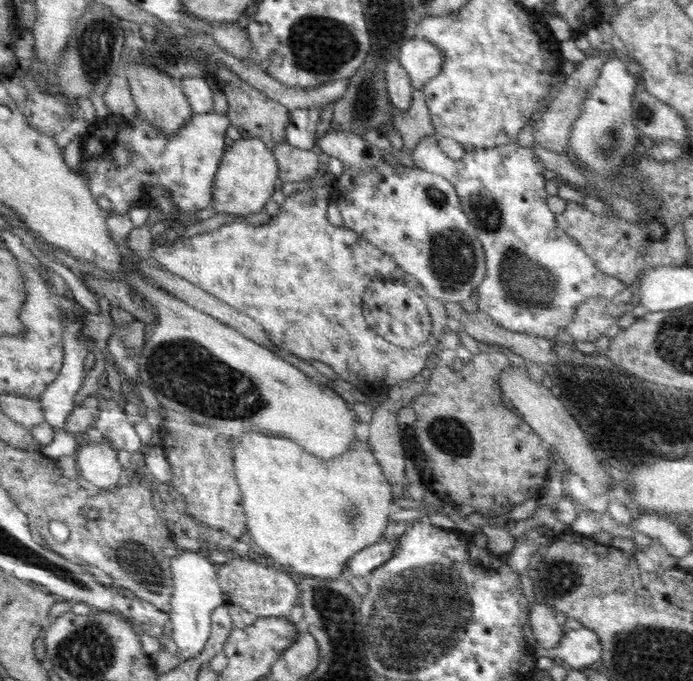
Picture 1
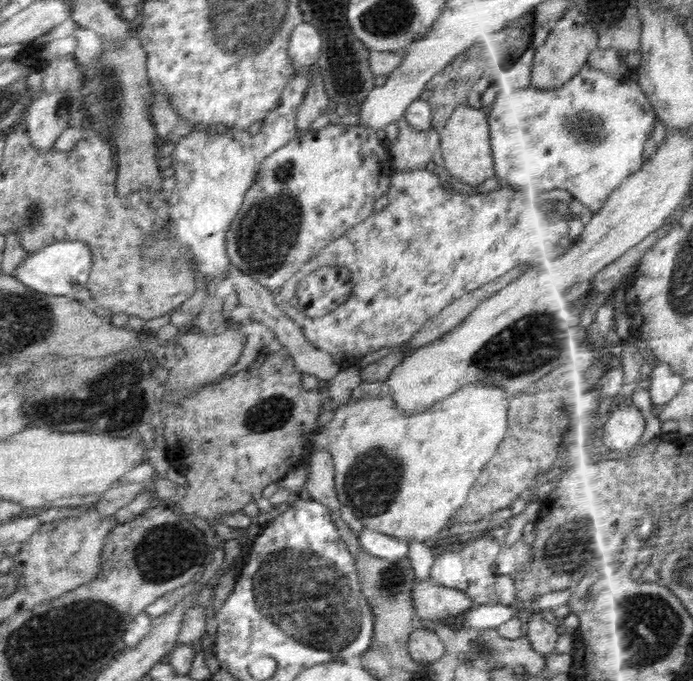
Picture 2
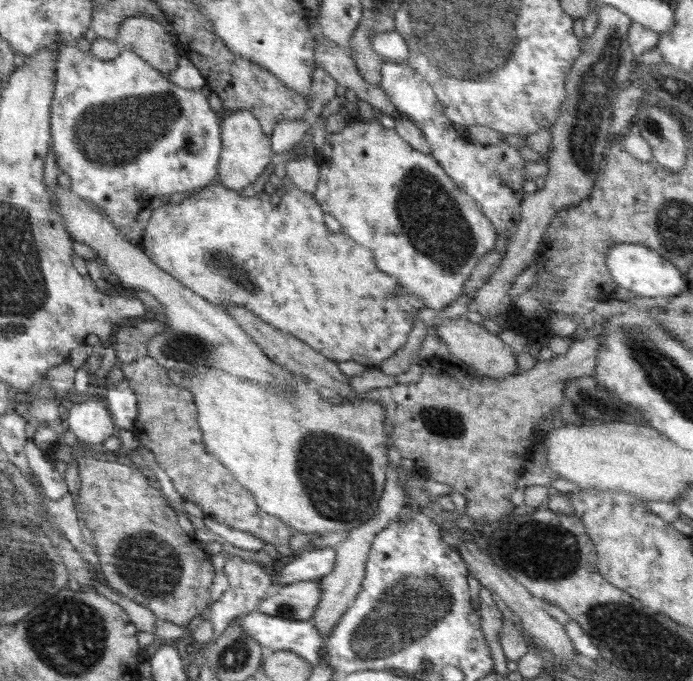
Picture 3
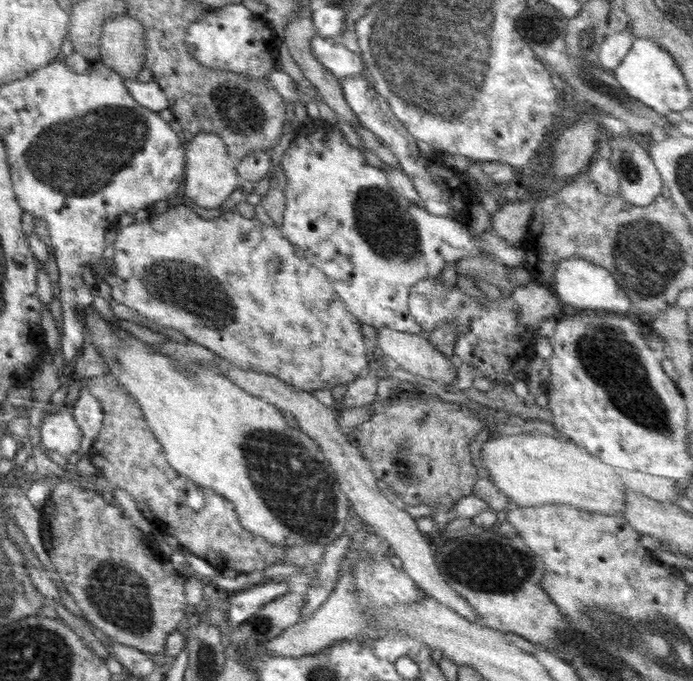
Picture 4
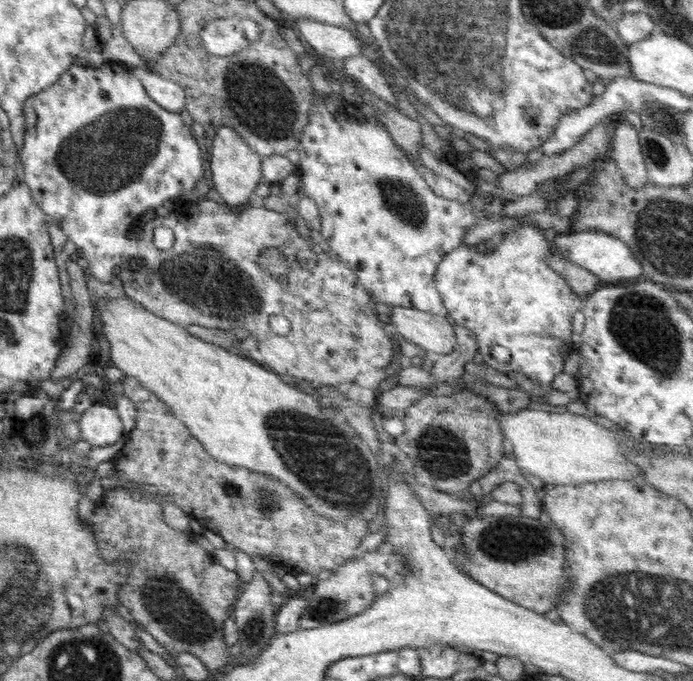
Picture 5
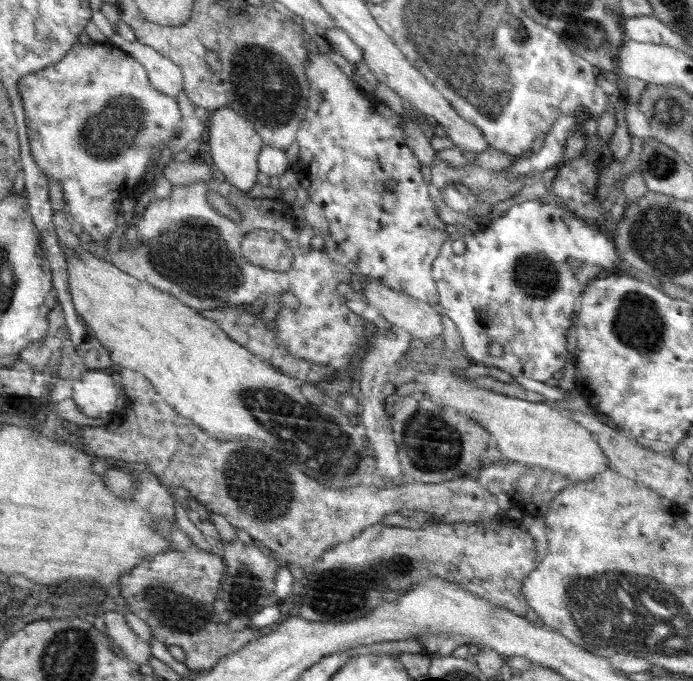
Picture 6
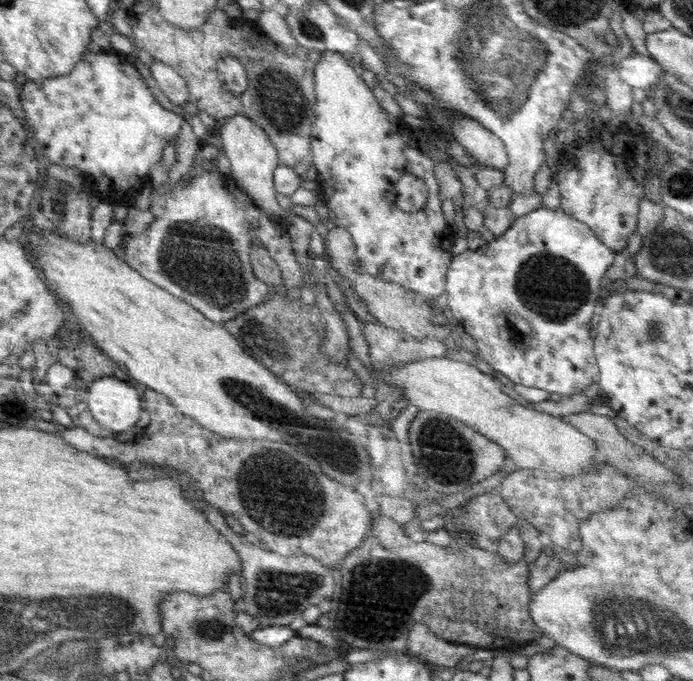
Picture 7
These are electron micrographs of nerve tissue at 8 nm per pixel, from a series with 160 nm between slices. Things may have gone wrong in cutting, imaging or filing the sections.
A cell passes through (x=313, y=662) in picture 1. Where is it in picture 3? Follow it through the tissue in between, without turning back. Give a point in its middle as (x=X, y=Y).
(x=286, y=669)

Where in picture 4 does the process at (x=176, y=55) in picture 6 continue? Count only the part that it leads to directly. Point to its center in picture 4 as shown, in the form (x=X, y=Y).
(x=248, y=115)

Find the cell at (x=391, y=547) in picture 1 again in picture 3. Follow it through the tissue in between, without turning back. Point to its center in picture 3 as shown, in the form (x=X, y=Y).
(x=309, y=565)

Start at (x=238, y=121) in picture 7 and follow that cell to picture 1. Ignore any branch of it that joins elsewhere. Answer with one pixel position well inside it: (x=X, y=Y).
(x=244, y=182)

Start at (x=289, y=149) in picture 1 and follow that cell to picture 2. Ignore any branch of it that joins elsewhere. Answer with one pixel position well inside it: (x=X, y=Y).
(x=412, y=151)

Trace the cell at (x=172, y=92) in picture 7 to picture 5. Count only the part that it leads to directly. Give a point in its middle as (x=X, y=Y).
(x=170, y=95)

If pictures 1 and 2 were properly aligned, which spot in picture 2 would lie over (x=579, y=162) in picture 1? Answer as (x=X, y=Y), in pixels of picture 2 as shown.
(x=134, y=143)

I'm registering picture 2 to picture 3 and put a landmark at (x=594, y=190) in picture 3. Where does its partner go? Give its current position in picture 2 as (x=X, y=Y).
(x=118, y=185)

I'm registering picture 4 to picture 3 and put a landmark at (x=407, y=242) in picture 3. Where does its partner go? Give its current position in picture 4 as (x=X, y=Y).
(x=375, y=264)

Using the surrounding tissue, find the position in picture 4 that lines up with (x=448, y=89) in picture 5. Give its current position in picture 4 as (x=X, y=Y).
(x=423, y=104)

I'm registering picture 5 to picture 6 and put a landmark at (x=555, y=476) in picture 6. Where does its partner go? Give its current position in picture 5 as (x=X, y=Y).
(x=564, y=480)

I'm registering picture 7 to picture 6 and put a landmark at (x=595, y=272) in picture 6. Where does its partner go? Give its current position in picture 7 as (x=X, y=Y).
(x=613, y=283)

